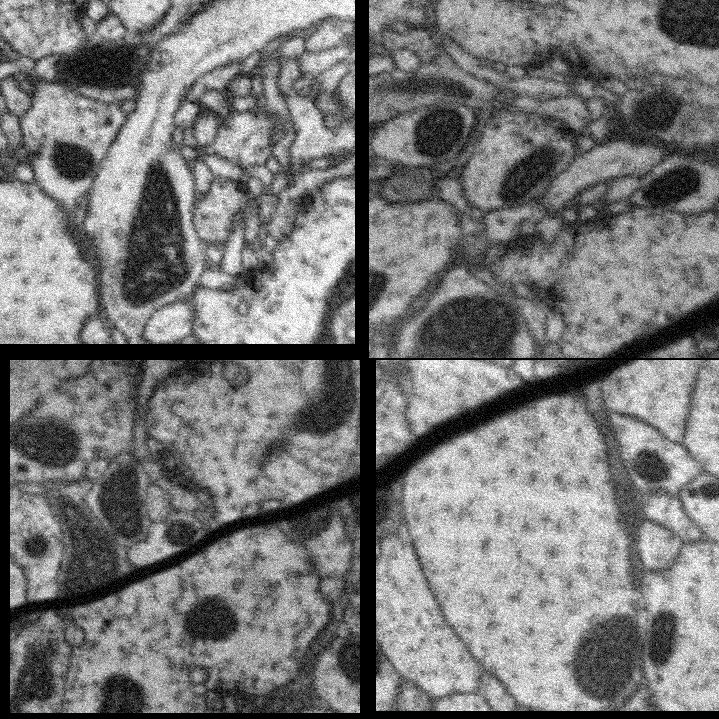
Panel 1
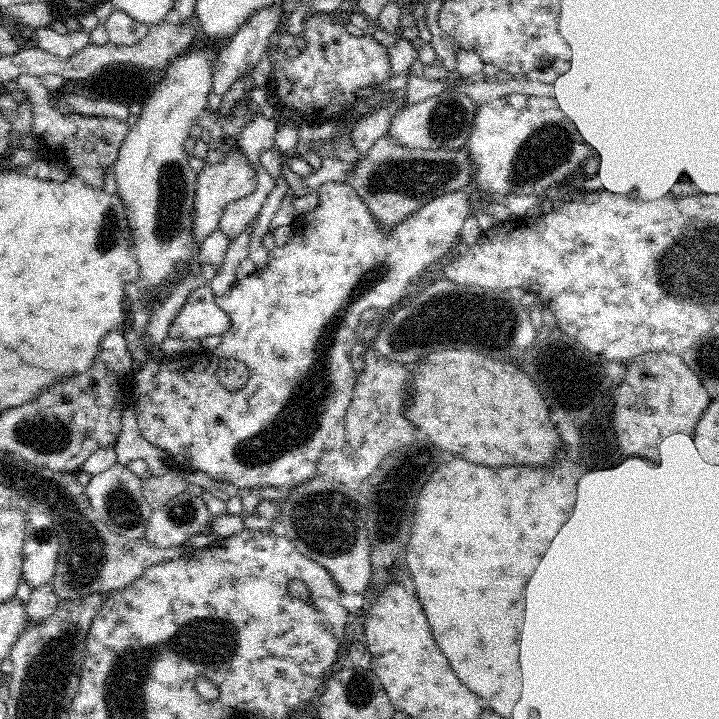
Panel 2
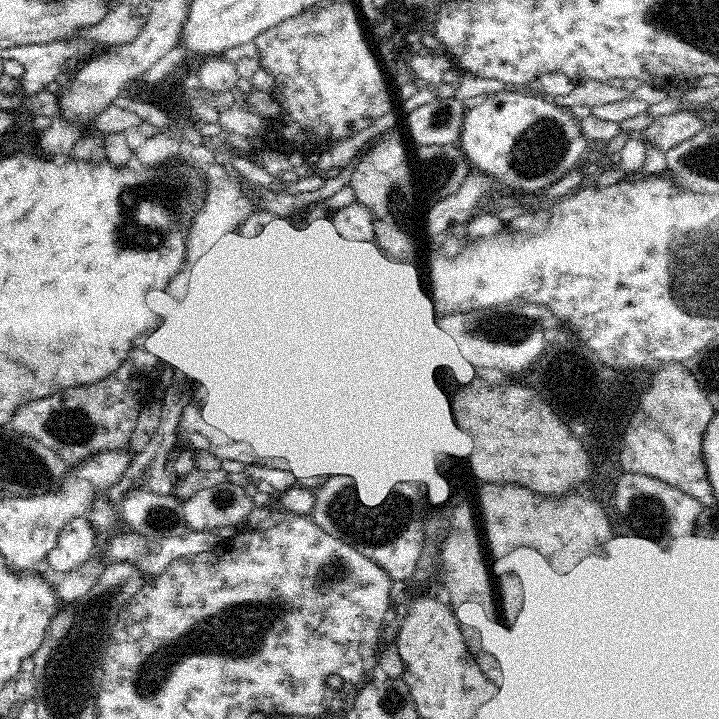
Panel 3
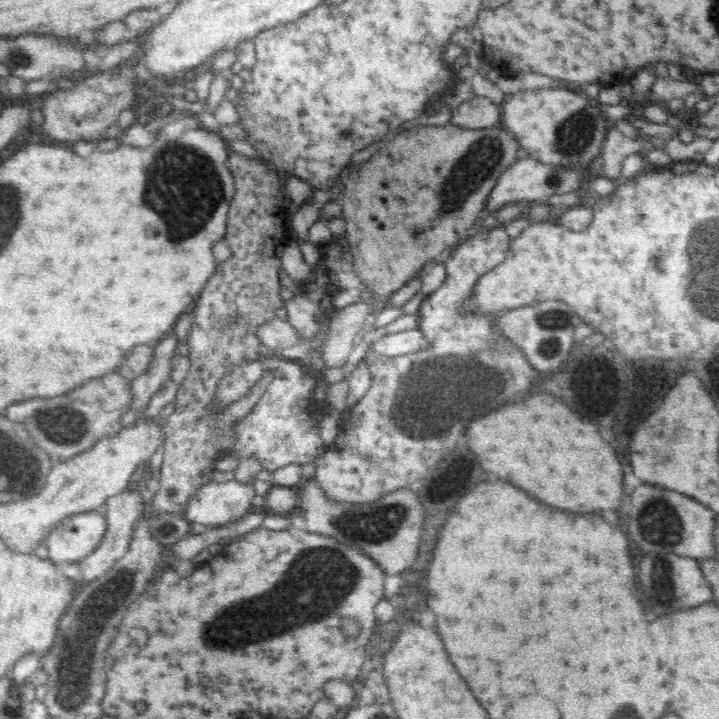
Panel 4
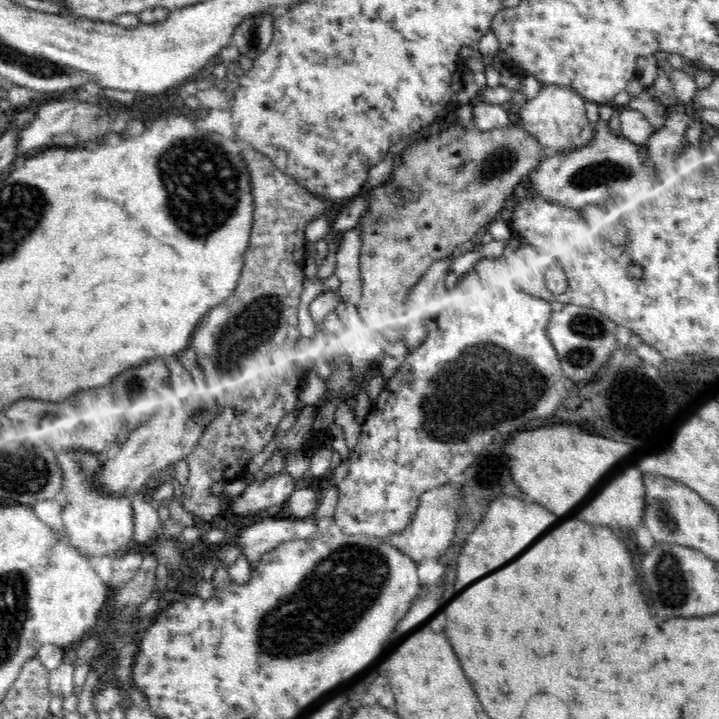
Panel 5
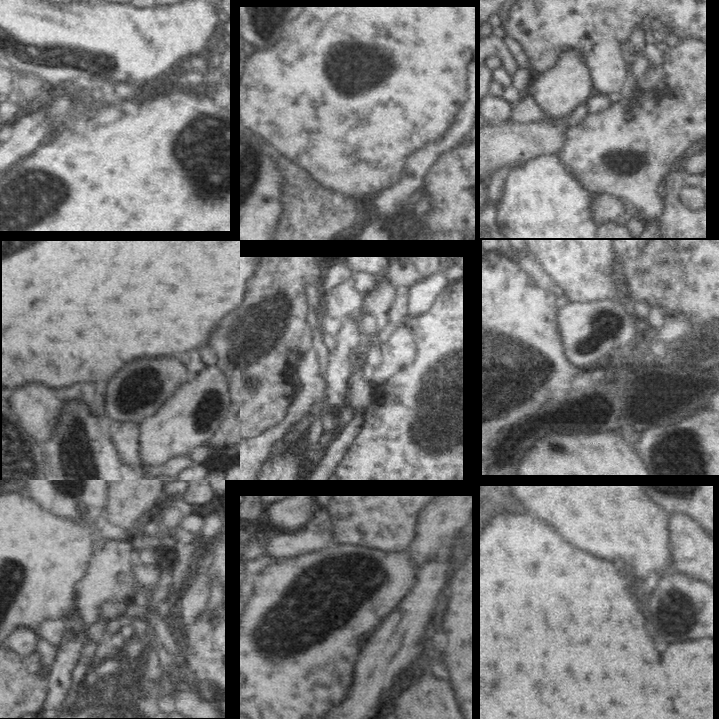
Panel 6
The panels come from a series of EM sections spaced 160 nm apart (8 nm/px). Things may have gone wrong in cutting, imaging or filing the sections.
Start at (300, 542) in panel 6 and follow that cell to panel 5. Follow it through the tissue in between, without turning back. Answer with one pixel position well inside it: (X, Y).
(254, 541)

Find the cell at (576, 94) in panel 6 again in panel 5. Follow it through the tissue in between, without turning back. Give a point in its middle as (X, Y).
(556, 118)

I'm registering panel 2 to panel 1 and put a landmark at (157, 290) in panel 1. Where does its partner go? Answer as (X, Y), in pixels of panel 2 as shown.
(158, 295)

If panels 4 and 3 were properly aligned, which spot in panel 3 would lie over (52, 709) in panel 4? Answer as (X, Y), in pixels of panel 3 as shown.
(61, 707)

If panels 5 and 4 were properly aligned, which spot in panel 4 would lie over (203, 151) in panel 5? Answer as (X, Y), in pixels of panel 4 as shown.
(207, 147)

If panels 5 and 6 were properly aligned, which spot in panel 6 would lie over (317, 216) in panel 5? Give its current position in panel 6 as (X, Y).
(315, 216)

